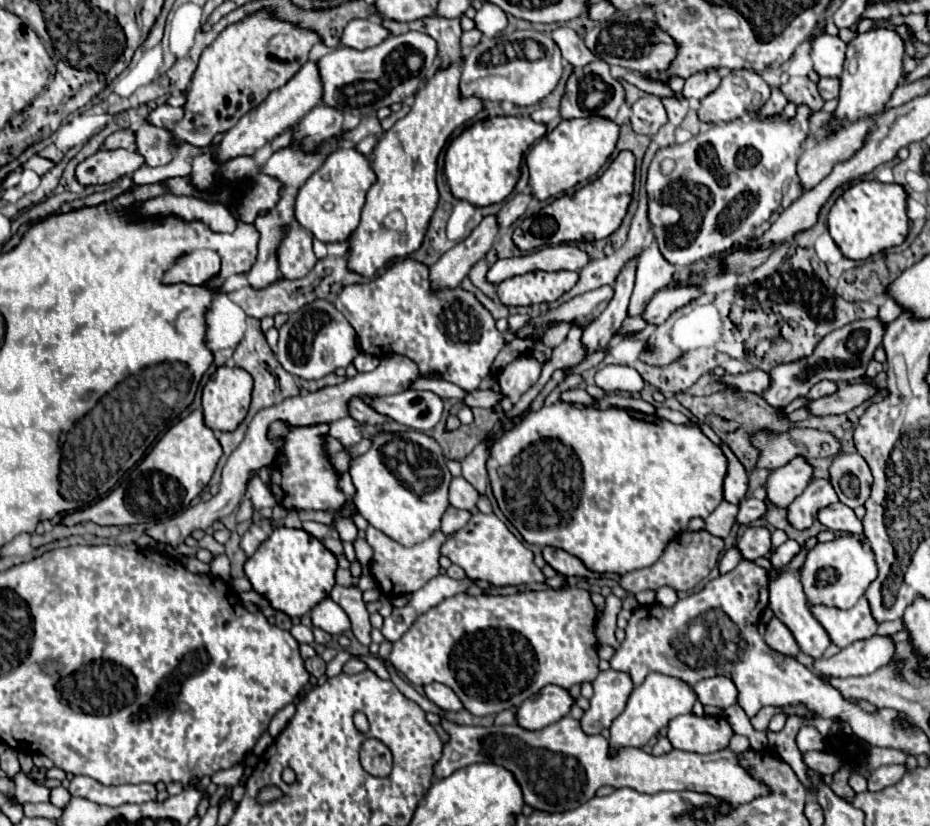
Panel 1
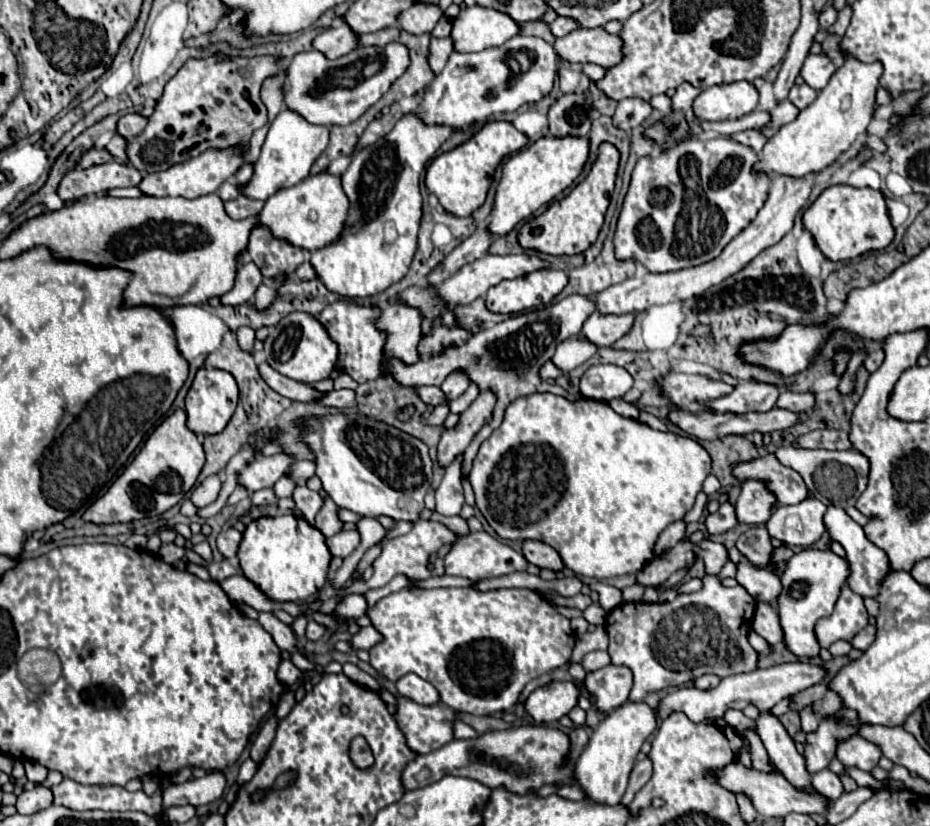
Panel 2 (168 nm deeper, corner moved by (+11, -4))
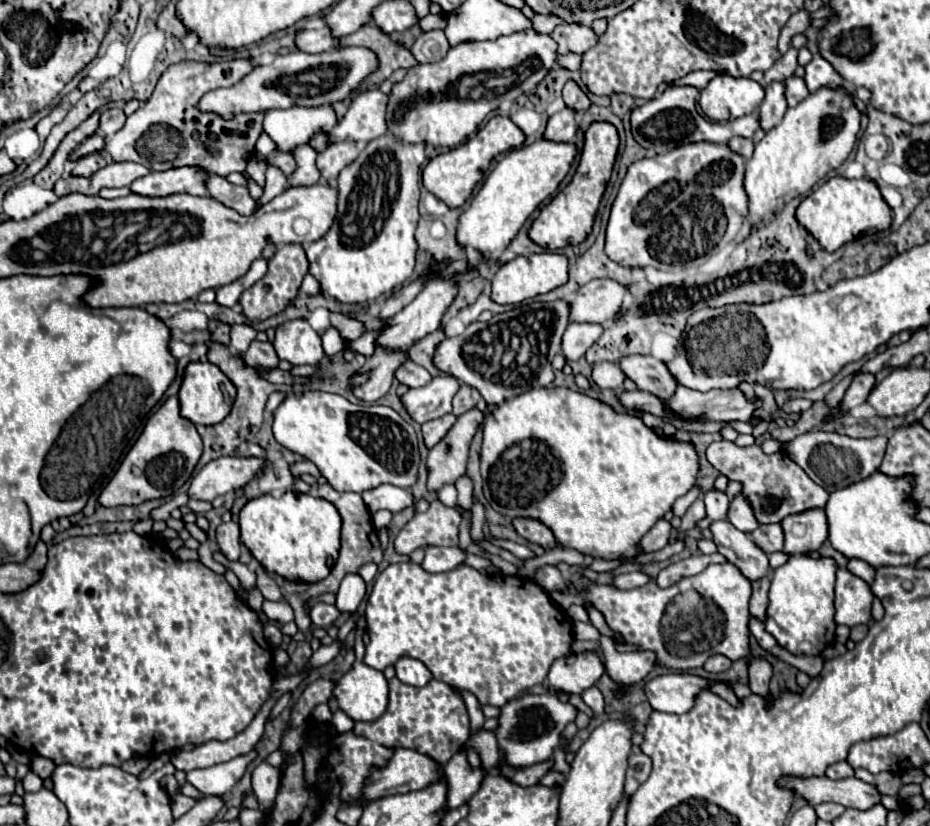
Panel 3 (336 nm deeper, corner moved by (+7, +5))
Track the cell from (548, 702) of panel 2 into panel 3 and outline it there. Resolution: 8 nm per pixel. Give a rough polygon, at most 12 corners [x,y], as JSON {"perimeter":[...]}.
{"perimeter":[[595,651],[569,653],[551,665],[553,691],[583,693],[605,673]]}

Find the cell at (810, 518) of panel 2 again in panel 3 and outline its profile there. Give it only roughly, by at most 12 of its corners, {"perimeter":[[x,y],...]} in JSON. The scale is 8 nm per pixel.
{"perimeter":[[823,509],[785,517],[783,553],[809,555],[827,539]]}

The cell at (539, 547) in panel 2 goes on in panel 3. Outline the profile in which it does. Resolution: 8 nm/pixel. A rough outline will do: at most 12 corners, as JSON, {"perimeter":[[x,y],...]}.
{"perimeter":[[515,517],[515,531],[531,543],[555,547],[549,527],[537,519]]}

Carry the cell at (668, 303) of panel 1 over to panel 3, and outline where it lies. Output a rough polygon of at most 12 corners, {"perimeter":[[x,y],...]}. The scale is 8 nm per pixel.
{"perimeter":[[571,323],[561,355],[577,361],[601,335],[601,325]]}

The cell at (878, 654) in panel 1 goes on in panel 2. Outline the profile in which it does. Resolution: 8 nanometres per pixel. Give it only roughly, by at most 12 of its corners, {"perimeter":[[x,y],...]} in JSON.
{"perimeter":[[811,662],[723,678],[713,690],[671,692],[659,718],[721,718],[747,704],[761,712],[827,678]]}

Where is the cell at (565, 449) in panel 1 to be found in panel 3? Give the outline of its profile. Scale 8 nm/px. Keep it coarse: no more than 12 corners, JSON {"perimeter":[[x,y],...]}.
{"perimeter":[[565,387],[485,421],[483,493],[563,547],[631,557],[691,443]]}

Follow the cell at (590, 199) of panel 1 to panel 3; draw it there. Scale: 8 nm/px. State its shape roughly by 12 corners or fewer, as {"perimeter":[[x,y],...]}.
{"perimeter":[[585,131],[571,183],[541,209],[529,237],[543,249],[591,233],[611,177],[619,135]]}

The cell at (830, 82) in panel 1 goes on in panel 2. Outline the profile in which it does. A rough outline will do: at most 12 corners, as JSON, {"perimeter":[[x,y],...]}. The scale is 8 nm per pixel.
{"perimeter":[[809,84],[793,86],[787,98],[797,108],[815,102],[817,90]]}

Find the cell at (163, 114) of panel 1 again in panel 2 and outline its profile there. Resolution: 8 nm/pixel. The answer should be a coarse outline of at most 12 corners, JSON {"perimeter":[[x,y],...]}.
{"perimeter":[[127,114],[119,120],[117,132],[131,140],[145,130],[147,118]]}

